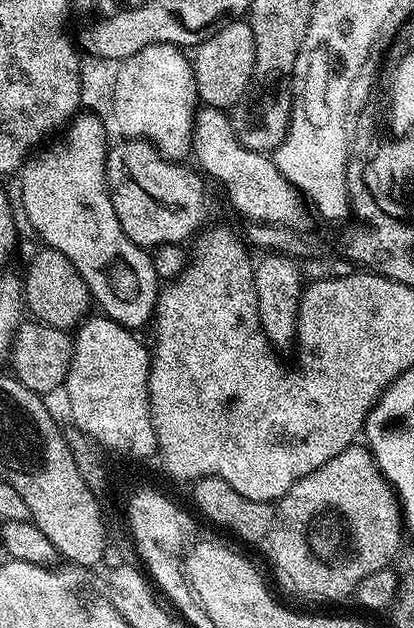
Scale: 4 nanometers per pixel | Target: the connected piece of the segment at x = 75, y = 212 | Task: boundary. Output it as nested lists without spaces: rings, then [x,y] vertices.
[[[77,112],[63,132],[55,138],[57,141],[53,145],[45,144],[39,151],[33,152],[20,166],[18,170],[20,203],[18,201],[18,205],[32,224],[35,236],[41,237],[41,242],[45,246],[62,251],[63,255],[66,255],[66,258],[70,259],[77,268],[78,275],[85,280],[86,287],[89,288],[91,300],[97,306],[100,304],[99,312],[124,329],[140,331],[147,321],[149,324],[153,320],[156,311],[158,276],[153,254],[145,246],[135,245],[130,235],[122,231],[122,223],[118,223],[118,215],[114,215],[114,203],[110,203],[106,175],[110,136],[105,129],[105,122],[100,117],[98,119],[94,114],[84,112]]]

